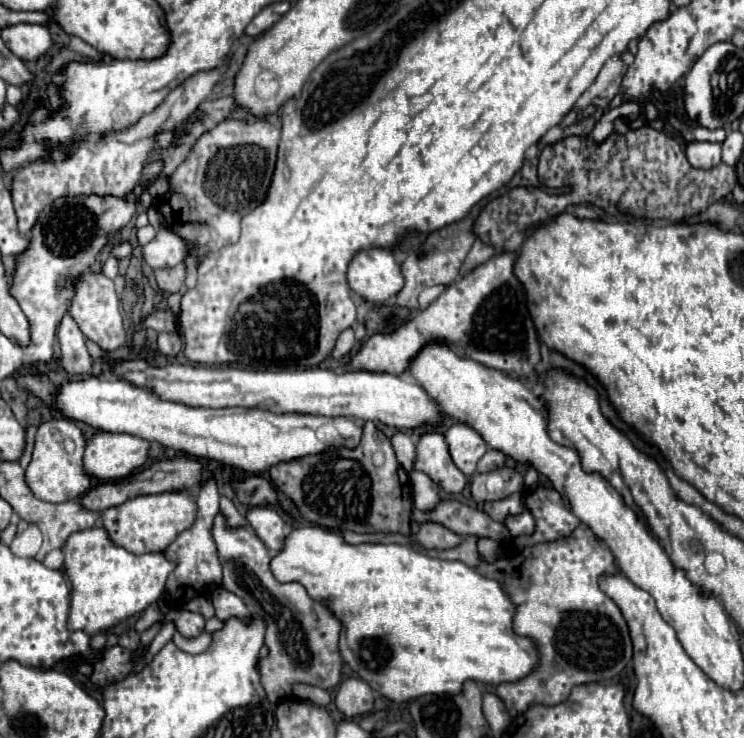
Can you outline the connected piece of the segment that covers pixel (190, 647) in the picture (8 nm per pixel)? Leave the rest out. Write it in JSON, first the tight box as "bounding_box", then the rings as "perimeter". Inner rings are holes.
{"bounding_box":[173,632,211,654],"perimeter":[[[175,632],[173,642],[175,642],[175,646],[177,646],[177,648],[181,648],[183,652],[199,654],[199,652],[203,652],[203,650],[209,646],[209,642],[211,642],[211,634],[201,632],[201,634],[199,634],[199,636],[195,636],[195,638],[185,638],[185,636],[181,636],[179,632]]]}

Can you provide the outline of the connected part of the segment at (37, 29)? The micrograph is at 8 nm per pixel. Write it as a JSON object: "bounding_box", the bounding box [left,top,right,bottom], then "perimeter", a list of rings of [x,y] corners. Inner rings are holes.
{"bounding_box":[1,24,53,60],"perimeter":[[[13,24],[1,30],[1,38],[7,48],[23,60],[37,60],[53,46],[47,28],[41,24]]]}

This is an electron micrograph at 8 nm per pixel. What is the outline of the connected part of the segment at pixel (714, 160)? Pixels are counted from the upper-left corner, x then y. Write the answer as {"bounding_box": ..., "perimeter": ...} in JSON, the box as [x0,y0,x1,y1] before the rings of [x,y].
{"bounding_box":[685,142,721,168],"perimeter":[[[689,142],[685,148],[687,160],[695,168],[713,168],[721,162],[721,144],[711,142]]]}

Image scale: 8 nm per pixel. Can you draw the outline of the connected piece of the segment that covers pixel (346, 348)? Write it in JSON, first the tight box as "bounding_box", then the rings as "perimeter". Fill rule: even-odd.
{"bounding_box":[333,328,355,360],"perimeter":[[[347,328],[341,332],[341,336],[333,348],[333,358],[337,358],[337,360],[343,358],[345,354],[349,354],[353,350],[353,346],[355,346],[355,336],[353,336],[353,330]]]}

